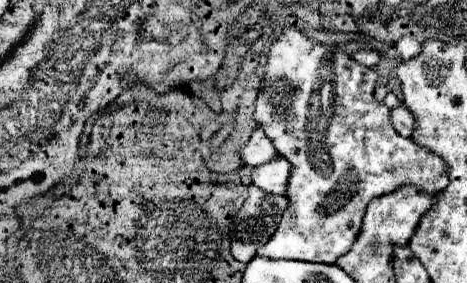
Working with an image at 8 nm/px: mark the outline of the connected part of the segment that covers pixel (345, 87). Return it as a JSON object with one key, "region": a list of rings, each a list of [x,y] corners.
{"region":[[[293,25],[291,27],[285,27],[281,31],[281,35],[275,39],[275,43],[269,47],[269,55],[267,55],[267,63],[265,63],[265,73],[263,73],[263,81],[261,81],[261,89],[259,89],[259,95],[257,95],[257,101],[255,101],[255,121],[259,127],[263,127],[265,135],[271,139],[275,151],[285,157],[289,163],[291,163],[291,173],[289,173],[289,183],[287,183],[287,199],[289,199],[289,207],[285,209],[283,213],[283,219],[277,227],[277,231],[273,233],[273,237],[269,239],[269,243],[265,243],[257,253],[259,255],[267,255],[271,259],[297,259],[297,261],[309,261],[309,263],[335,263],[335,259],[339,255],[345,255],[351,247],[351,241],[355,239],[355,233],[361,229],[361,221],[363,221],[363,215],[365,215],[365,207],[371,199],[379,197],[379,195],[385,195],[389,191],[395,191],[403,185],[417,185],[421,189],[427,189],[427,191],[443,191],[447,185],[449,185],[449,167],[447,163],[435,155],[433,151],[413,143],[411,139],[405,139],[401,137],[391,121],[389,121],[389,115],[391,115],[391,109],[383,103],[383,101],[377,101],[375,99],[375,83],[377,83],[377,73],[365,65],[359,65],[357,61],[353,61],[345,51],[341,51],[339,47],[335,45],[321,45],[321,43],[315,43],[313,39],[309,39],[305,33],[301,33],[299,29],[295,29]]]}

